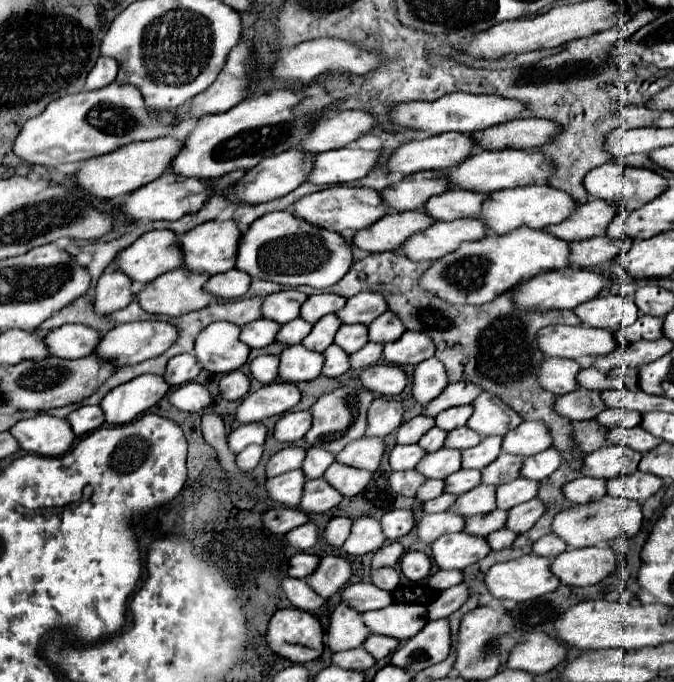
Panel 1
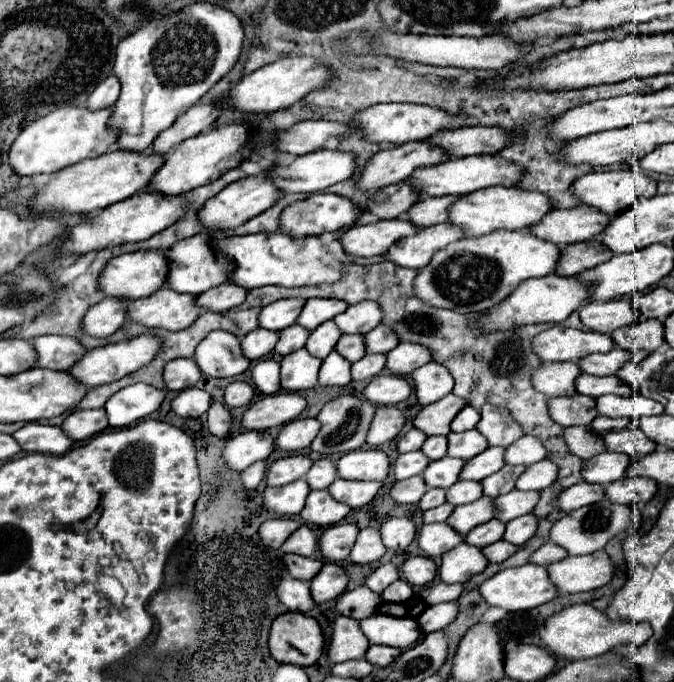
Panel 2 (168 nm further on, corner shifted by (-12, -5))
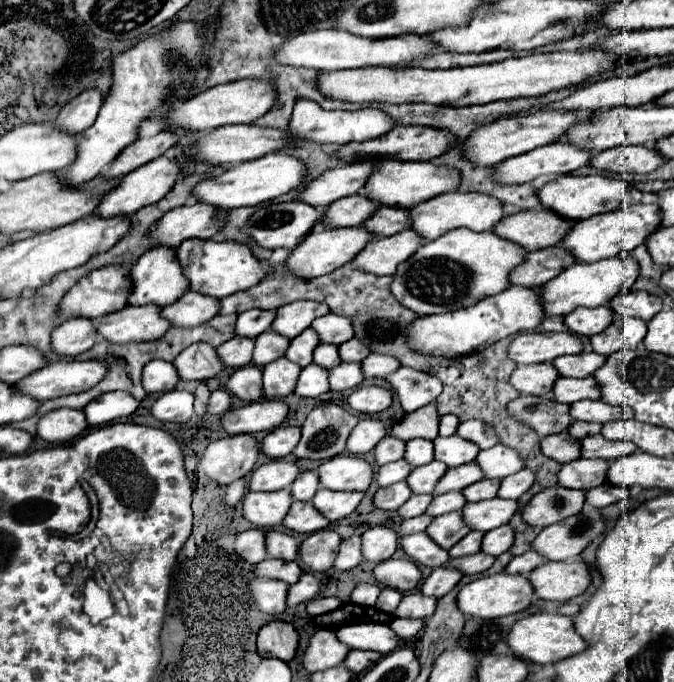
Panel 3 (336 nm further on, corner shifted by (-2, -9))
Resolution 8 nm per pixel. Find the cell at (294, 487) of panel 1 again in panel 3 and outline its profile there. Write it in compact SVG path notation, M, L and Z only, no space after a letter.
M290 490L276 492L248 492L244 498L244 518L256 528L280 526L292 504Z

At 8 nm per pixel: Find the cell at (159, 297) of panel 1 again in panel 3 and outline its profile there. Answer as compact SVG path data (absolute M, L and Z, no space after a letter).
M144 304L144 306L126 306L118 312L104 314L96 318L96 330L112 344L126 344L126 342L146 342L162 338L170 322L166 322L160 314L160 306Z

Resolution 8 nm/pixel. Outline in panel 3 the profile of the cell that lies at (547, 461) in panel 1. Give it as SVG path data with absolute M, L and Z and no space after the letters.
M522 468L520 472L516 472L514 476L506 476L500 484L498 496L500 498L512 498L518 500L522 494L526 494L530 490L530 486L534 484L534 472L528 468Z

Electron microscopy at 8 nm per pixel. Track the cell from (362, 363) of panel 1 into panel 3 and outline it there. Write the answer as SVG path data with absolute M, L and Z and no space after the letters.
M342 362L336 368L330 370L330 390L342 392L342 390L350 390L360 386L364 380L362 374L362 364L360 362Z

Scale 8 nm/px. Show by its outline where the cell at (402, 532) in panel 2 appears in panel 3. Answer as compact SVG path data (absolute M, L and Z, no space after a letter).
M386 526L368 528L362 534L362 554L370 562L388 560L398 546L398 534Z

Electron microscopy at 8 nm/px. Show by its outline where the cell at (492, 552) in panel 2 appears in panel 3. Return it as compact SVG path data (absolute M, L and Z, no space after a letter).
M478 552L478 554L470 554L470 556L462 556L462 558L454 558L448 564L456 570L460 570L462 574L480 574L484 570L488 570L494 564L494 556Z

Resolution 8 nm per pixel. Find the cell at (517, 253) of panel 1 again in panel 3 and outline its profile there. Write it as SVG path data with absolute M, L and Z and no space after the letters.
M468 228L450 230L426 242L418 252L402 262L390 286L396 300L420 316L446 314L500 294L510 286L510 270L522 262L526 250L516 242L502 240L494 232L474 232Z

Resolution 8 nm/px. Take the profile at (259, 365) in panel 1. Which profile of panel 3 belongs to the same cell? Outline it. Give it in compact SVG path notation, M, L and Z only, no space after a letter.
M244 366L234 370L228 380L228 390L242 398L244 402L254 402L262 398L262 370L258 366Z

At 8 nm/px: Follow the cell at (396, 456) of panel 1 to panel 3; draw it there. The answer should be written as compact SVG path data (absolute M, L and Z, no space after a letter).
M396 460L396 462L384 464L384 466L378 470L378 484L380 484L380 486L396 484L396 482L400 482L400 480L406 480L410 472L412 472L412 466L410 466L406 460Z

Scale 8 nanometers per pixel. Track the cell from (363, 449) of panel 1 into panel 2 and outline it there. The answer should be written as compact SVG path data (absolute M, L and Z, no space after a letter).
M352 450L338 462L338 476L344 480L384 480L388 476L388 456L382 450Z

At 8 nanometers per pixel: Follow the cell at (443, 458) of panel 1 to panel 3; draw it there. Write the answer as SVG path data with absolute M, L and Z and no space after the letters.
M430 462L430 464L424 464L424 466L418 466L410 472L410 476L406 478L410 490L414 494L434 494L434 488L438 484L438 480L446 474L446 464L444 462Z

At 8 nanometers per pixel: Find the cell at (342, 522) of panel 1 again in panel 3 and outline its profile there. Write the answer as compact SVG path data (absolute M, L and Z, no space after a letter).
M336 530L314 532L300 544L300 558L312 572L326 572L334 566L340 542L342 538Z

